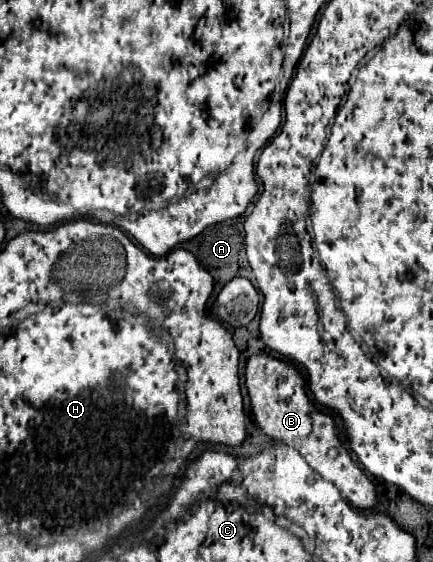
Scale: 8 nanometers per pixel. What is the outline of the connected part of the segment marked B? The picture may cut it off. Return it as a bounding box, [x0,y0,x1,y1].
[245,354,377,510]

